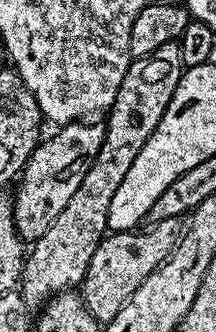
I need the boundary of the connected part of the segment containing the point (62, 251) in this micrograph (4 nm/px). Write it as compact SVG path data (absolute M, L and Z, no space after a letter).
M179 41L167 42L162 44L162 48L154 48L154 52L145 58L132 58L129 61L122 88L118 88L118 96L107 115L109 118L104 126L102 148L98 148L98 156L90 172L86 172L78 192L70 196L70 204L62 208L58 220L46 228L46 236L31 243L27 251L18 289L22 300L26 300L33 312L43 308L61 290L76 290L83 283L94 251L104 235L109 233L110 200L114 200L114 192L118 192L134 160L138 160L142 144L146 144L146 140L150 140L158 128L185 69Z

